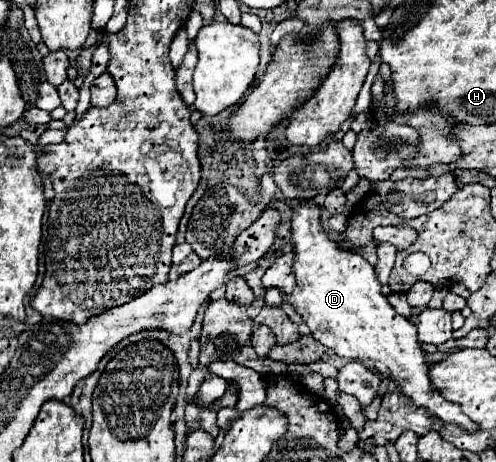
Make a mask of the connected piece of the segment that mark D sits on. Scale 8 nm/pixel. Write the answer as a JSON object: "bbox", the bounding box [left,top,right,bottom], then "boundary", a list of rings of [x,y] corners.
{"bbox":[288,203,478,433],"boundary":[[[304,203],[294,207],[292,215],[292,243],[296,251],[294,275],[296,289],[288,295],[288,303],[302,315],[310,327],[312,337],[332,349],[336,355],[360,361],[372,371],[392,379],[400,391],[412,399],[414,405],[424,407],[430,415],[436,415],[444,423],[464,427],[468,433],[478,431],[478,423],[462,413],[458,403],[442,397],[434,387],[428,371],[426,351],[422,349],[416,333],[416,325],[398,315],[380,291],[380,281],[374,275],[374,267],[358,253],[340,249],[326,237],[320,225],[320,207],[316,203]]]}

